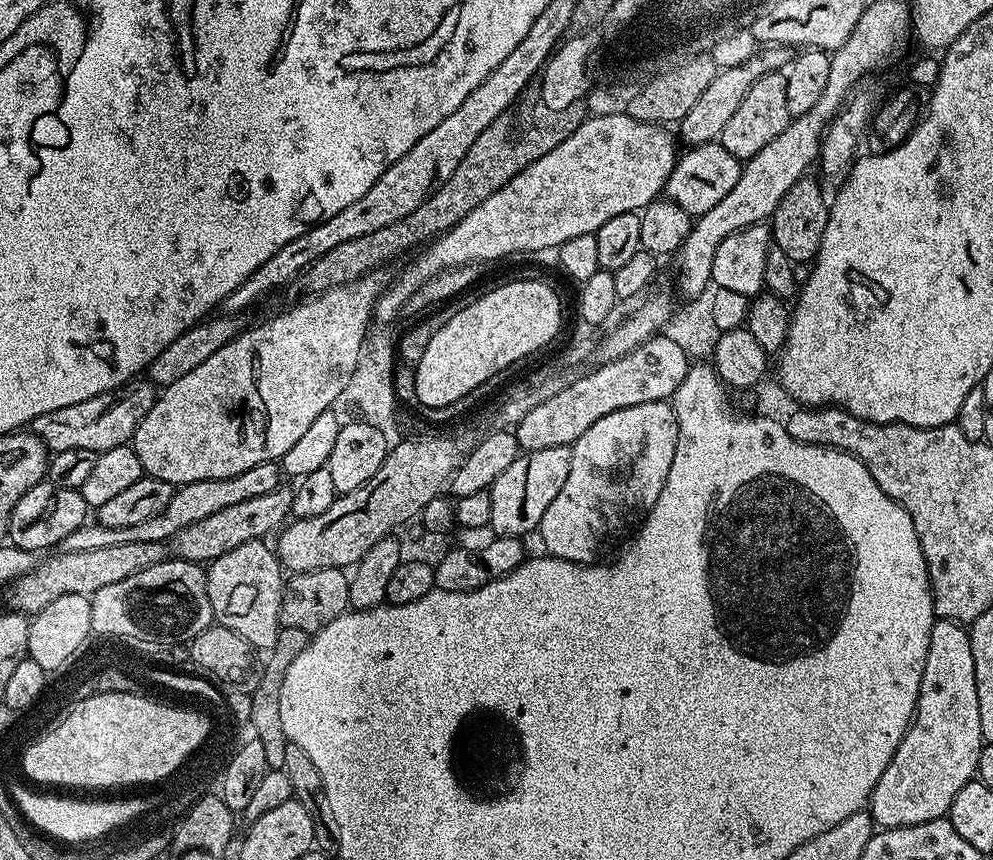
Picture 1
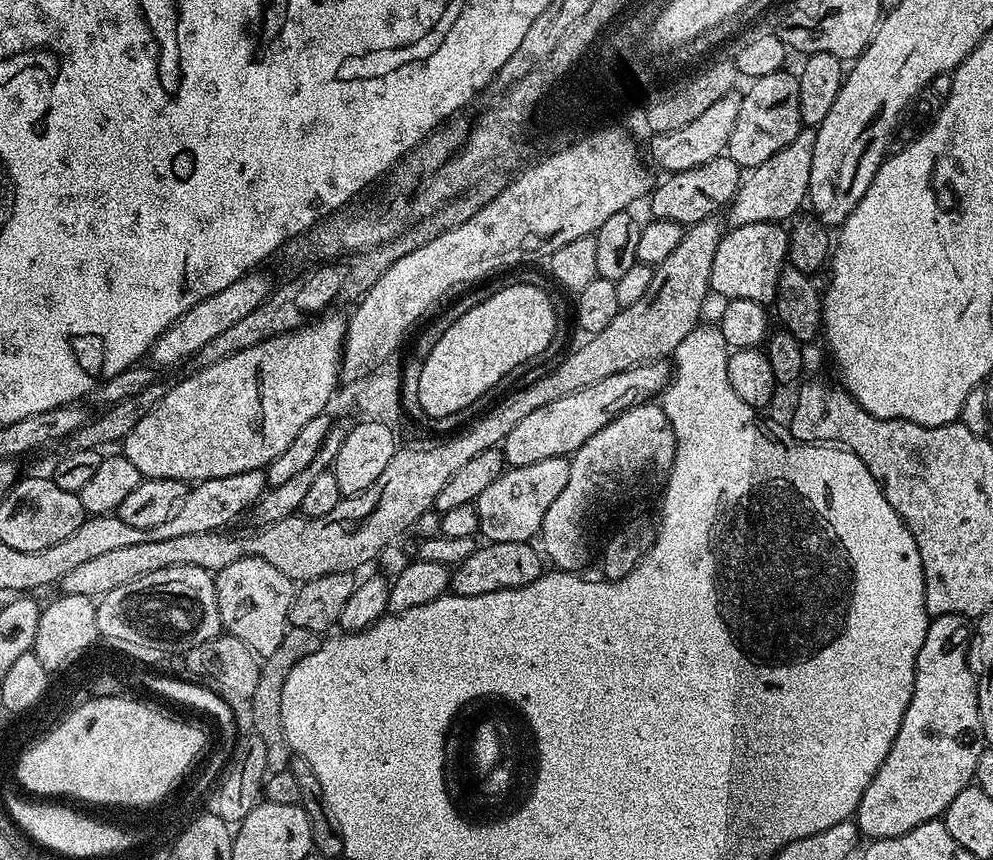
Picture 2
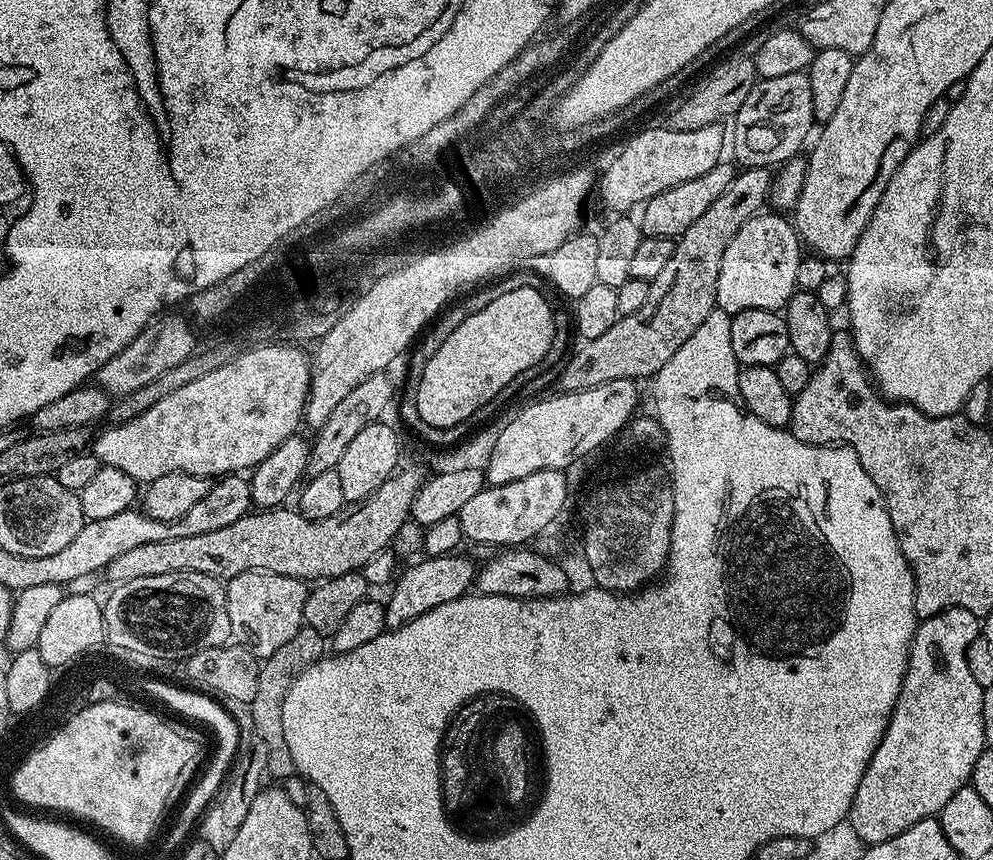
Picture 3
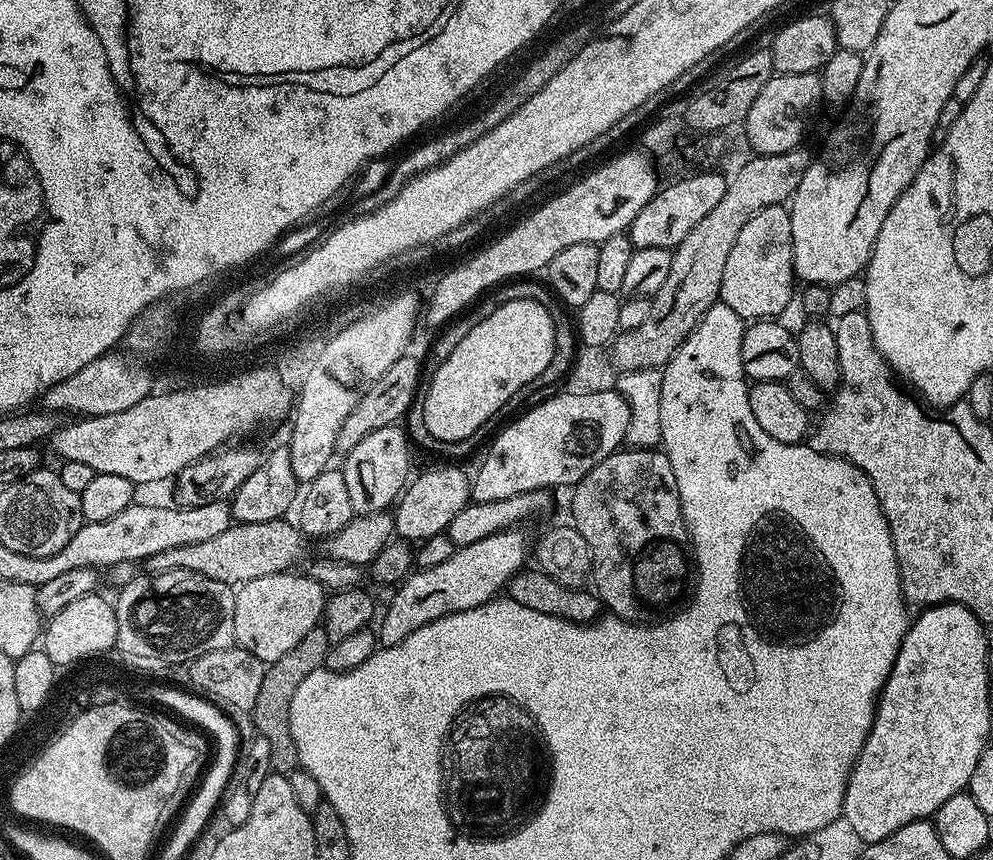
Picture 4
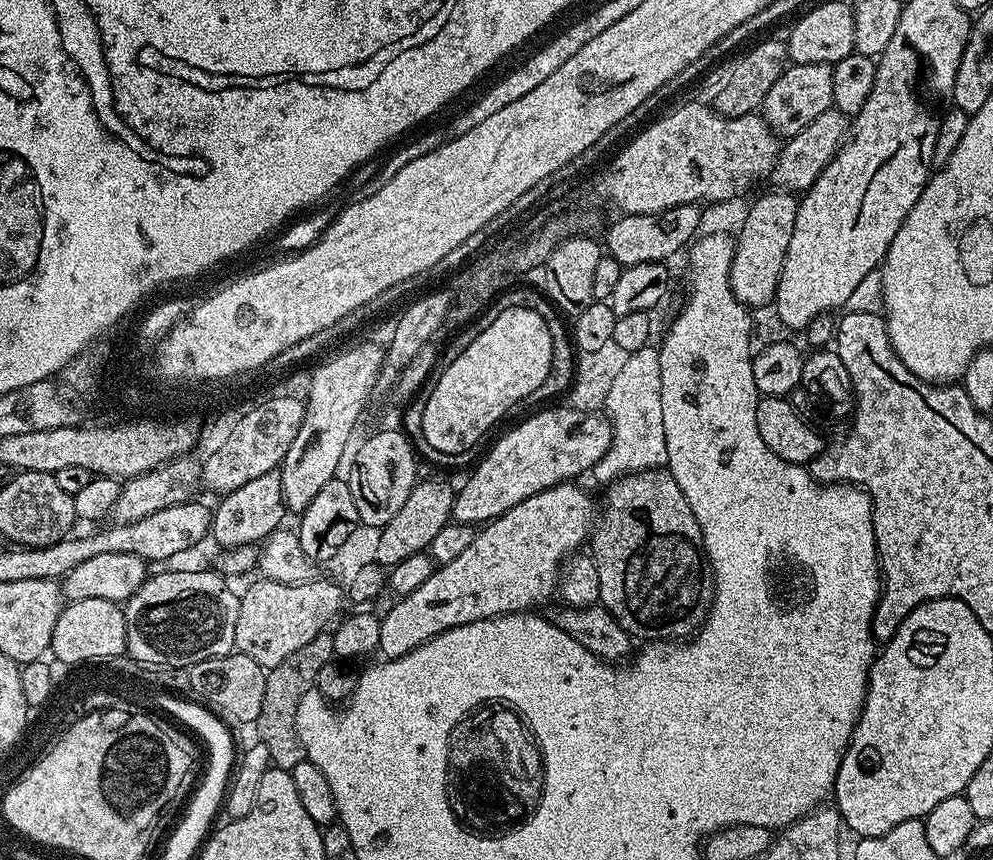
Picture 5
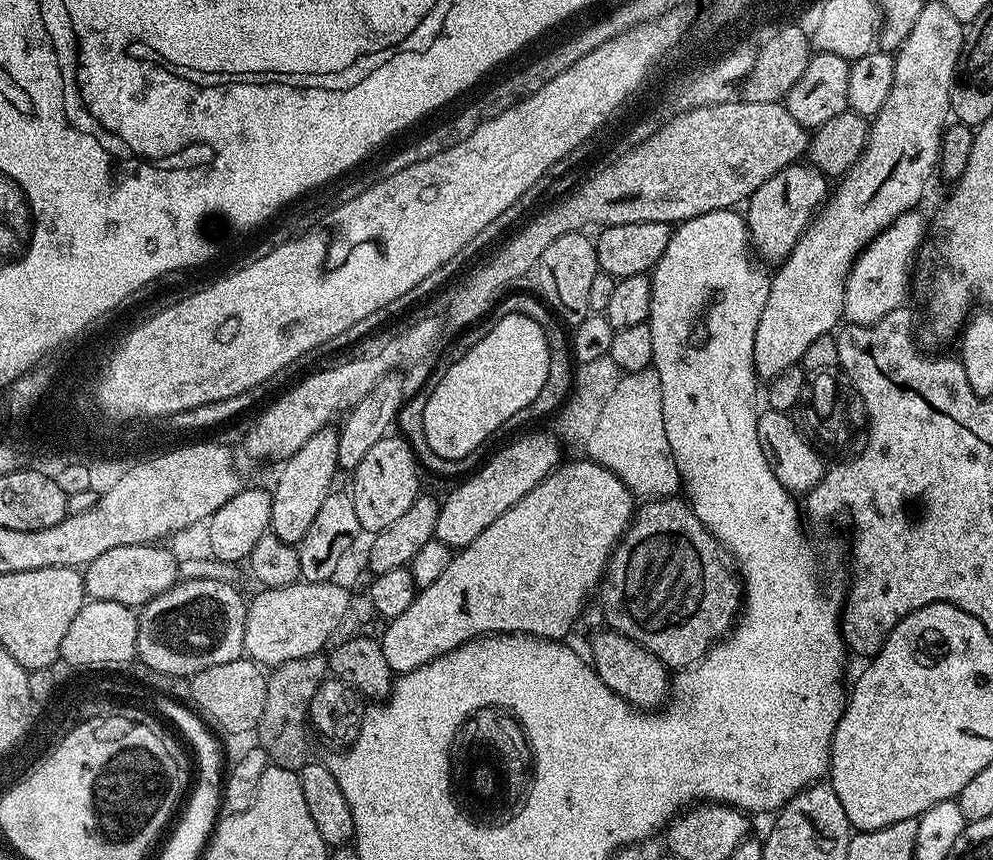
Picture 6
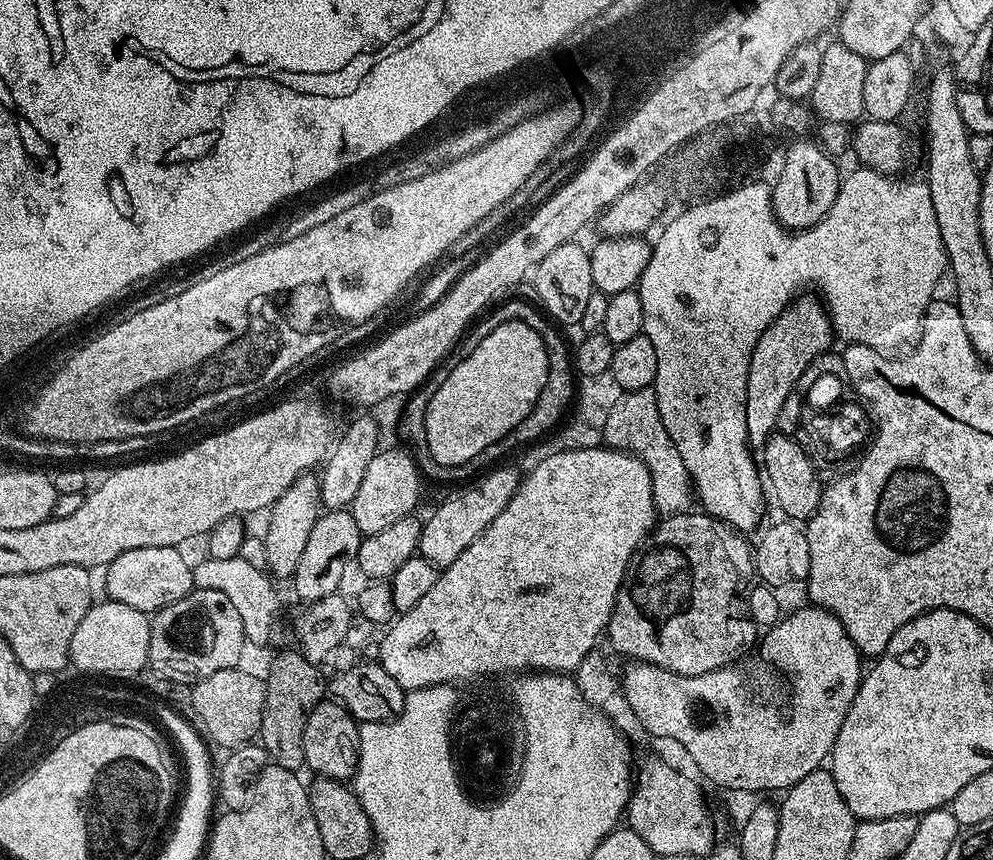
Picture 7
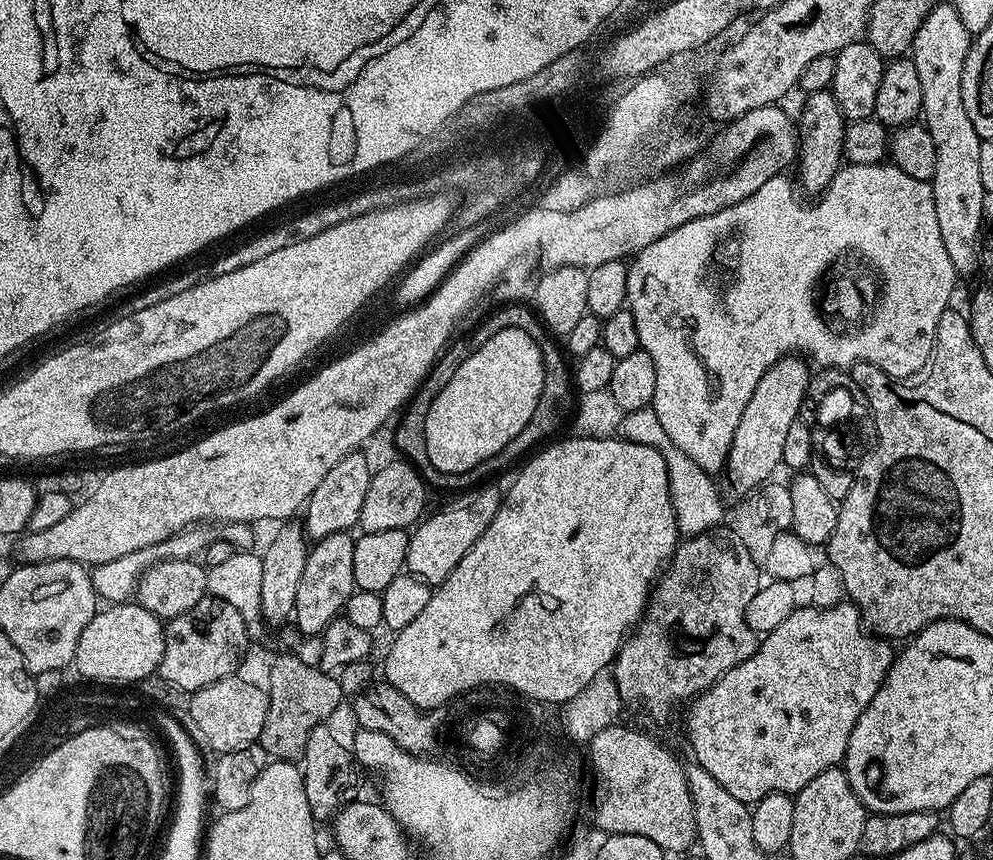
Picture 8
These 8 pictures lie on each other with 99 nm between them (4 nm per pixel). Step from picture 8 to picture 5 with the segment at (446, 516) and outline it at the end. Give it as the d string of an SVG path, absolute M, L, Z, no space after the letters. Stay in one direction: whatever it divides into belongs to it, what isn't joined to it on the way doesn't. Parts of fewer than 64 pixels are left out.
M548 406L545 412L536 412L533 414L529 420L524 420L521 422L517 428L512 428L484 457L480 460L480 465L473 470L472 473L468 476L468 481L465 482L461 488L457 487L455 489L456 497L454 498L454 506L452 507L452 520L458 524L470 524L473 526L483 526L488 523L490 520L497 520L502 514L506 514L506 510L510 510L514 506L518 506L518 502L526 502L526 498L530 498L534 494L538 494L542 490L550 490L554 486L559 484L566 484L572 481L575 481L576 476L580 476L583 472L586 474L591 473L596 463L606 454L607 448L611 444L612 436L612 424L608 420L607 416L601 414L599 411L595 412L580 412L578 409L571 408L569 406L562 406L562 408L552 408L556 406Z

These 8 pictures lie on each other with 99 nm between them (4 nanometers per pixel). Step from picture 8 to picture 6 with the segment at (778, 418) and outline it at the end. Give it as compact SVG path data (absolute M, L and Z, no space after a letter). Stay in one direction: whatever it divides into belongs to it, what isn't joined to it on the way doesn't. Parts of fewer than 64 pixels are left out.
M942 2L925 3L922 14L918 14L918 22L914 22L914 30L910 30L910 34L902 42L902 46L895 53L896 65L894 66L894 86L890 86L890 98L886 98L886 102L882 106L880 113L871 121L868 129L868 144L864 148L864 152L860 156L859 162L853 168L849 169L846 175L839 181L840 184L835 185L834 191L829 195L826 203L821 207L820 211L813 216L808 224L807 230L798 238L798 242L792 248L792 252L779 265L780 268L771 277L768 286L768 297L766 298L766 306L762 306L762 318L758 318L758 330L754 330L754 362L756 363L756 374L761 381L771 382L777 376L781 376L788 368L795 368L801 363L806 354L806 350L818 338L827 336L837 331L838 325L841 323L844 315L844 291L846 290L846 282L848 275L852 269L853 262L860 257L864 247L880 232L884 232L906 212L911 212L917 207L916 204L924 196L924 187L928 184L928 179L934 176L938 168L940 158L940 140L944 136L944 130L950 120L950 109L952 106L952 80L956 76L956 66L960 63L960 52L964 48L964 36L962 35L962 21L954 18L954 14L950 14L950 10L946 10L946 6Z

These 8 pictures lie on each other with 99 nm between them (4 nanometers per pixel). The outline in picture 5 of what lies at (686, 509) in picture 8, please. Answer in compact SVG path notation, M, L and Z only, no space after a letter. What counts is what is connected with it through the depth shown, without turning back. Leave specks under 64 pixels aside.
M649 344L642 350L629 353L626 363L611 383L603 407L612 424L611 444L595 464L593 478L601 484L608 484L632 472L645 472L667 465L662 421L661 360L657 347Z

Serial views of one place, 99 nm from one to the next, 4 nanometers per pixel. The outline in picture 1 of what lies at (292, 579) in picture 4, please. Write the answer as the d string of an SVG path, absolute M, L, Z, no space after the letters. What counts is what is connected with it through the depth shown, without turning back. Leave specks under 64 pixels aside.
M251 540L242 546L234 546L234 550L230 550L219 556L217 560L211 561L206 568L208 597L215 623L234 630L234 634L242 634L242 638L246 638L246 642L250 642L257 650L270 650L278 638L282 627L280 607L286 583L285 573L282 571L282 565L275 551L269 545L267 548L266 545L264 540Z

